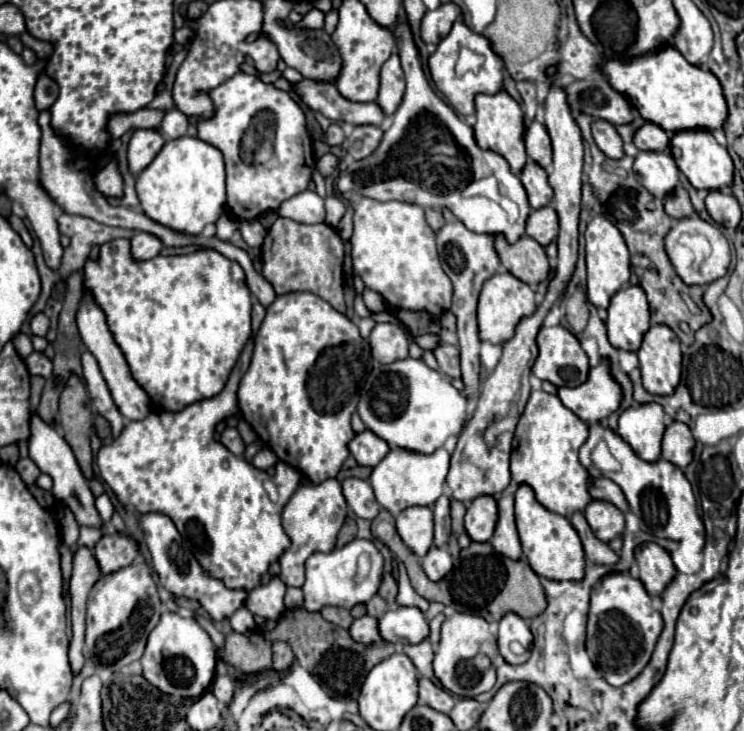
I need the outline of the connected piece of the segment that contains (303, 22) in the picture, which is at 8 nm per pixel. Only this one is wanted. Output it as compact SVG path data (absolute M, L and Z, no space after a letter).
M312 9L298 23L292 23L292 27L294 29L322 29L324 27L324 13L318 9Z

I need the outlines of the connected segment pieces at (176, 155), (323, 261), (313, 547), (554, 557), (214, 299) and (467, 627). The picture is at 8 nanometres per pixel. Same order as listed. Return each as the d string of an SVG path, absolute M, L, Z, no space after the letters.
M198 137L166 141L154 161L138 175L136 191L144 213L176 231L198 235L208 223L218 221L226 203L226 173L222 153Z
M278 217L268 229L268 235L262 243L262 275L274 287L276 295L290 291L310 291L324 301L328 301L336 311L346 313L344 303L344 249L338 231L326 223L304 225L292 219Z
M326 479L320 485L300 485L296 493L290 497L282 511L282 527L290 537L290 547L280 555L280 579L288 587L302 587L304 583L304 563L316 553L328 553L334 549L336 535L346 519L348 505L342 495L342 487L336 479Z
M518 485L514 493L514 507L516 507L516 525L518 525L520 543L530 567L540 577L552 581L580 581L584 577L586 559L584 559L582 541L576 529L572 527L572 523L566 517L542 507L534 499L534 491L530 485Z
M114 239L100 247L96 259L84 263L82 285L104 311L108 329L124 353L132 377L150 395L154 405L164 411L180 411L196 401L210 399L224 389L226 379L250 337L252 295L246 287L244 271L236 261L230 261L212 249L136 261L128 239Z
M456 613L442 623L442 639L434 657L434 675L452 695L458 695L462 699L474 699L476 695L494 687L496 669L492 667L492 659L496 655L498 647L496 637L490 633L490 625L480 615Z

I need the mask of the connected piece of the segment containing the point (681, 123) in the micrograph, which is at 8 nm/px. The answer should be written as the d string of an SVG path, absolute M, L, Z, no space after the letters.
M664 47L658 53L650 53L630 63L608 61L604 73L610 75L610 83L620 91L634 109L650 123L660 125L670 133L680 129L722 129L728 119L728 105L722 93L722 85L712 71L688 63L674 47Z

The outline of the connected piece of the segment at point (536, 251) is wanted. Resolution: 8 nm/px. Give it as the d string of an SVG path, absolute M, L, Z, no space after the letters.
M496 235L494 243L496 243L496 251L498 251L502 265L514 277L518 277L520 281L532 287L548 279L550 275L548 255L538 241L524 235L520 237L520 241L510 245L504 235Z

